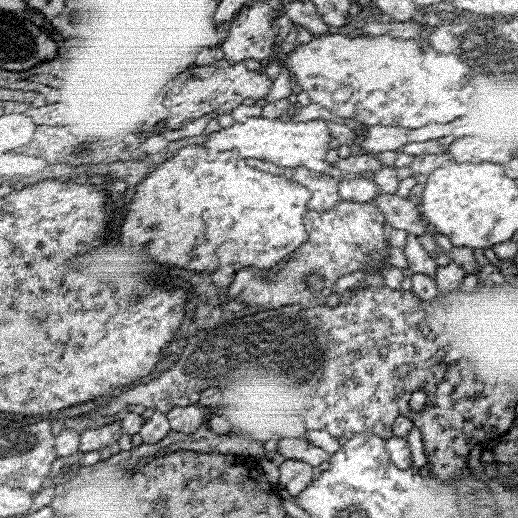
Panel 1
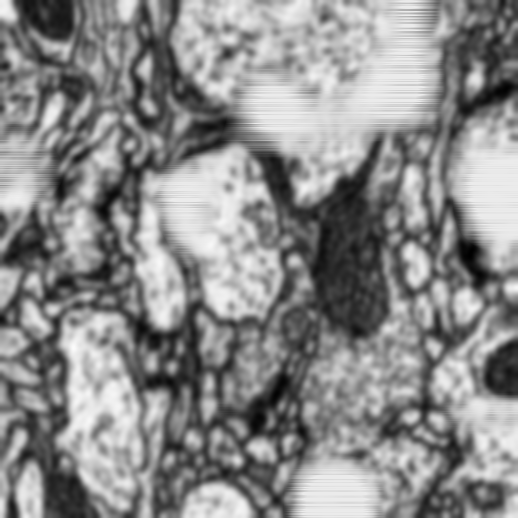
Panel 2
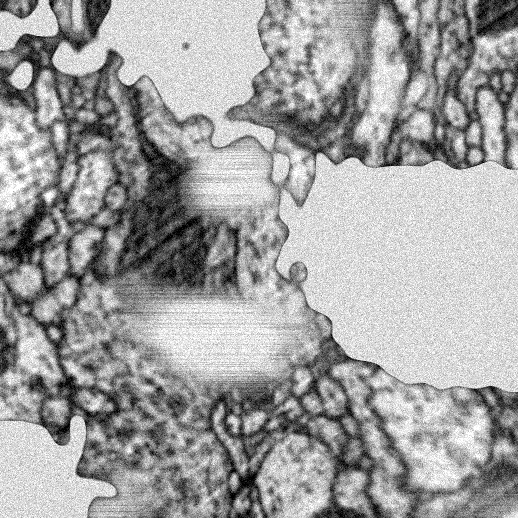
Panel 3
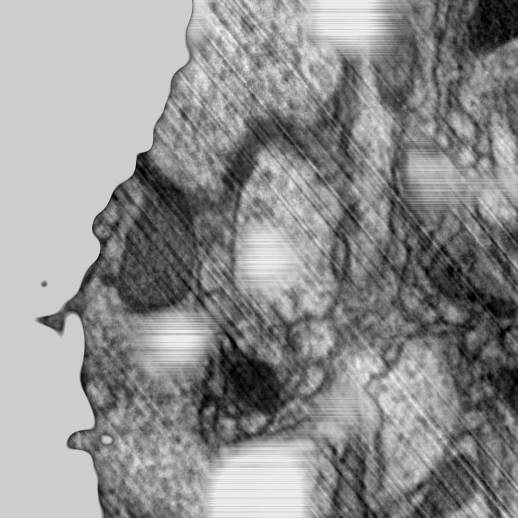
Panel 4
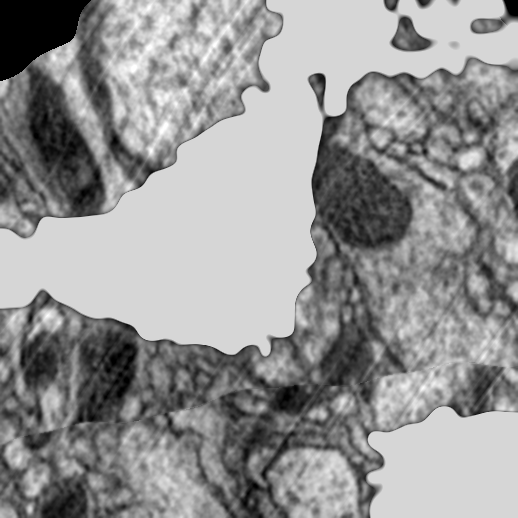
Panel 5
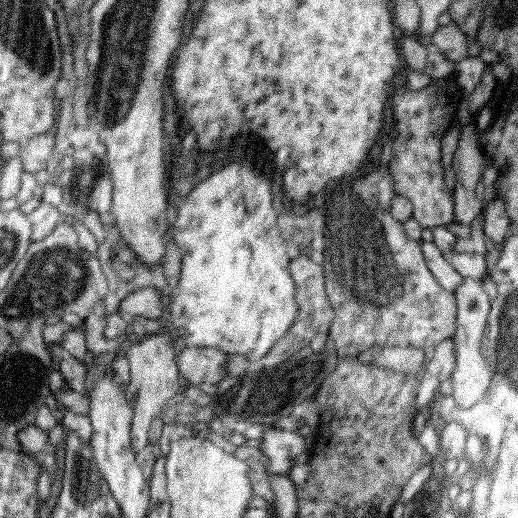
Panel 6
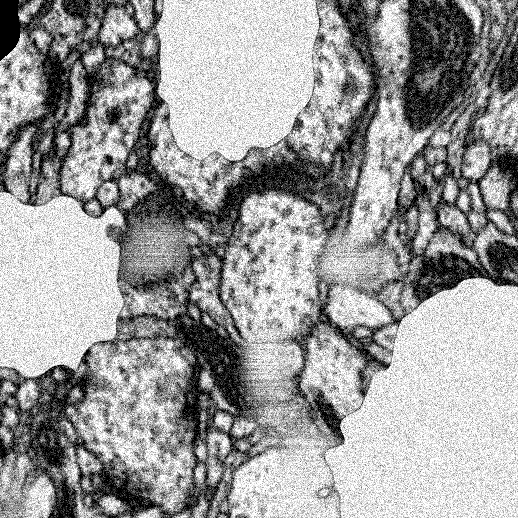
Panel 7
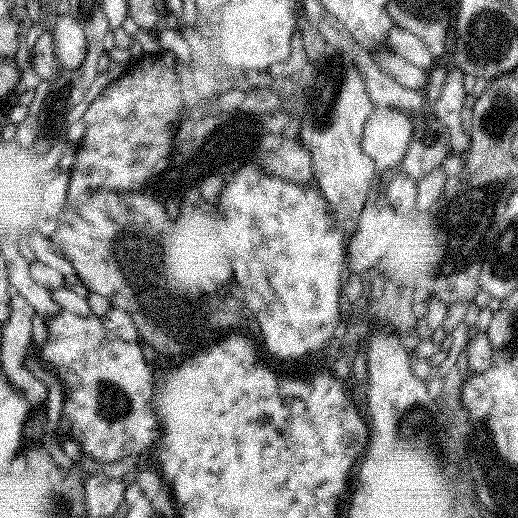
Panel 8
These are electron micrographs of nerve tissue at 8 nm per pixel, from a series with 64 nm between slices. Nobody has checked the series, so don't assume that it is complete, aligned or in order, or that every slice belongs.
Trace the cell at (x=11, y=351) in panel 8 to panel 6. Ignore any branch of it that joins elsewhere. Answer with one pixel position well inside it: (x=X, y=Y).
(x=496, y=222)

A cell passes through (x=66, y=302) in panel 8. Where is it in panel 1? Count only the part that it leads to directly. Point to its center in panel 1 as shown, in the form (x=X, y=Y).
(x=305, y=449)

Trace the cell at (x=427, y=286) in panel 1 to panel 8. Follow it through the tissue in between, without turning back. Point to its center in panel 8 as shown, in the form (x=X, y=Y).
(x=203, y=69)

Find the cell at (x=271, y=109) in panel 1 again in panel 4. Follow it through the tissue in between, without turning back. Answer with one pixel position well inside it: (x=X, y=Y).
(x=413, y=298)

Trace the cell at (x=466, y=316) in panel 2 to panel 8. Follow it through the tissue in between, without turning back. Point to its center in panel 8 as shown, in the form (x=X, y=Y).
(x=48, y=276)

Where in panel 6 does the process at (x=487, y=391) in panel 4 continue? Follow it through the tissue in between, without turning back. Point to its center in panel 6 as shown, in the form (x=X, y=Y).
(x=72, y=401)

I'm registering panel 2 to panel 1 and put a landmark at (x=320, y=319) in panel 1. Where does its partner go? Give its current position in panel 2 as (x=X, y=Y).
(x=327, y=330)

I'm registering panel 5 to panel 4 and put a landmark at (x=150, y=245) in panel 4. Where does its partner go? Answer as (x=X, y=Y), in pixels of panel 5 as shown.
(x=354, y=180)

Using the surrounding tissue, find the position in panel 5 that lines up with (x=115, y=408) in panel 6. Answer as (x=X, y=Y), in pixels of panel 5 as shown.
(x=176, y=474)

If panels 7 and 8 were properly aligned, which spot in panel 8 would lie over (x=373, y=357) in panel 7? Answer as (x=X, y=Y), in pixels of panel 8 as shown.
(x=383, y=170)

